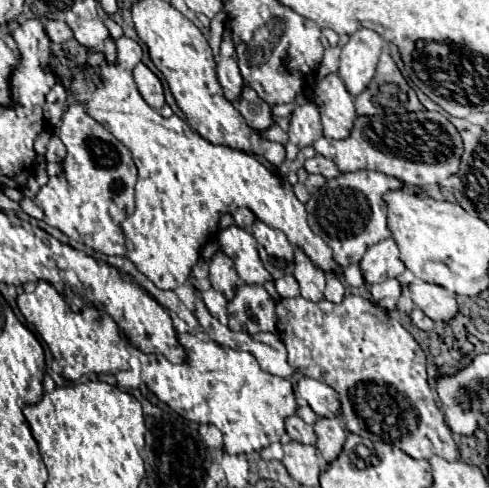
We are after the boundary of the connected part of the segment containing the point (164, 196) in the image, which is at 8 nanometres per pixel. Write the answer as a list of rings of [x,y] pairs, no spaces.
[[[120,37],[116,47],[116,65],[102,63],[90,71],[84,65],[78,67],[72,89],[88,115],[106,125],[132,151],[138,167],[136,211],[122,223],[122,229],[128,259],[158,289],[176,289],[188,281],[200,249],[216,239],[220,217],[234,213],[238,207],[248,207],[260,221],[284,231],[288,241],[300,247],[320,271],[336,273],[342,269],[334,261],[330,247],[308,227],[306,209],[296,199],[290,183],[286,185],[286,181],[266,169],[254,155],[208,143],[178,115],[170,119],[162,117],[142,99],[132,79],[132,69],[142,59],[142,47],[128,37]]]

